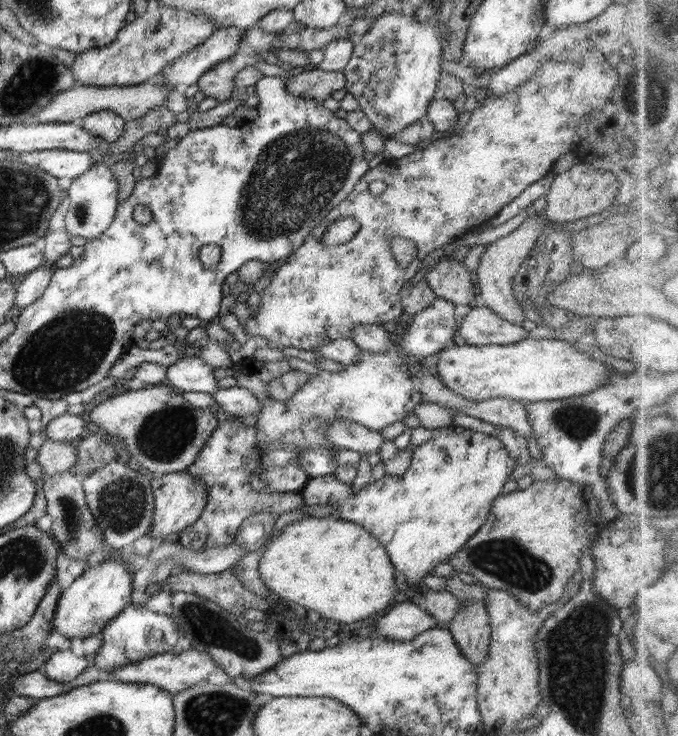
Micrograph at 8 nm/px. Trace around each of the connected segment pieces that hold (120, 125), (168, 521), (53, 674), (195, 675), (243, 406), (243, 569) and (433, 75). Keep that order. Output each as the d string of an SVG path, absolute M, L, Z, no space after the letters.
M108 110L88 114L83 120L82 128L88 130L90 134L94 134L96 138L100 138L105 145L120 138L124 134L124 126L126 126L124 118L120 118L114 112L108 112Z
M183 471L164 474L160 479L151 478L151 489L154 495L154 520L150 535L154 537L155 543L160 537L177 537L200 519L203 508L206 506L207 490L203 480Z
M70 648L54 652L45 663L46 676L60 685L68 685L76 680L88 665L85 657L78 658Z
M190 648L181 654L171 652L158 654L158 656L146 658L146 660L142 662L128 664L126 667L122 666L122 668L118 668L118 670L112 670L111 674L118 682L152 684L174 695L198 683L206 682L208 676L210 676L216 668L218 668L218 665L214 663L212 656L201 650Z
M238 386L220 387L211 397L224 412L237 417L257 414L261 409L261 402L249 390Z
M268 541L264 542L264 545L254 553L248 553L243 556L230 570L238 581L247 586L256 596L262 598L272 596L266 585L262 583L260 573L258 572L258 564L260 564L262 554L266 552L266 546L268 546Z
M402 10L394 11L374 19L367 34L362 35L353 46L353 54L347 66L343 69L346 78L348 95L356 98L362 111L374 126L374 129L389 139L394 138L406 126L412 126L420 121L434 99L436 86L440 79L440 60L442 43L446 39L447 30L434 15L428 20L419 20L406 16Z

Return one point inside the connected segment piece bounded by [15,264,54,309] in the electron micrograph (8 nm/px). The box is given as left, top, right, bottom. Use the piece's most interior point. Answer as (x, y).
(35, 283)

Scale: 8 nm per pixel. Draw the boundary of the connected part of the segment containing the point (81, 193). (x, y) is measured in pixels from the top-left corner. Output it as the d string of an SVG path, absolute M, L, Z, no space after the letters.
M110 162L94 163L82 176L78 175L68 188L68 209L65 216L66 232L87 240L98 238L112 223L118 208L118 182Z

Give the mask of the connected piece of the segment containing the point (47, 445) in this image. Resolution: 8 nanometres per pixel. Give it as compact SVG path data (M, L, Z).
M46 439L38 450L36 462L42 468L43 478L69 471L76 464L75 443L56 442Z

